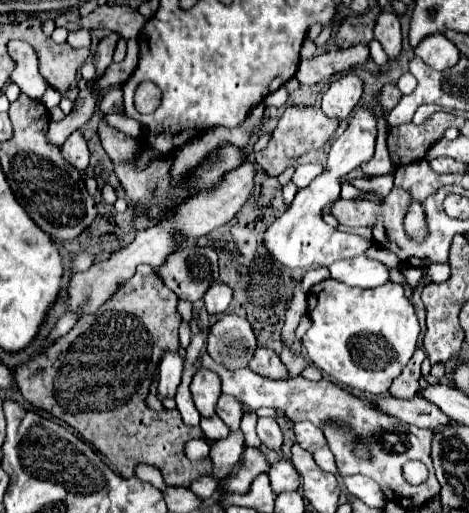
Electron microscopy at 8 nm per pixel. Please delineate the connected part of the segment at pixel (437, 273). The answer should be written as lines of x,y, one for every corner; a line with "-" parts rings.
432,263
426,267
426,275
424,275
428,281
446,281
450,277
450,267
448,265
442,265
442,263

